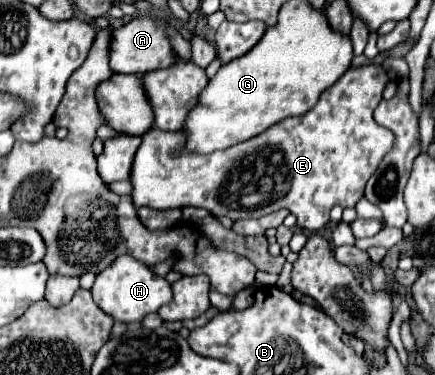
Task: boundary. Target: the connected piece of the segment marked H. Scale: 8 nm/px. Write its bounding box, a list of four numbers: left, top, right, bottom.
[91,255,173,323]

